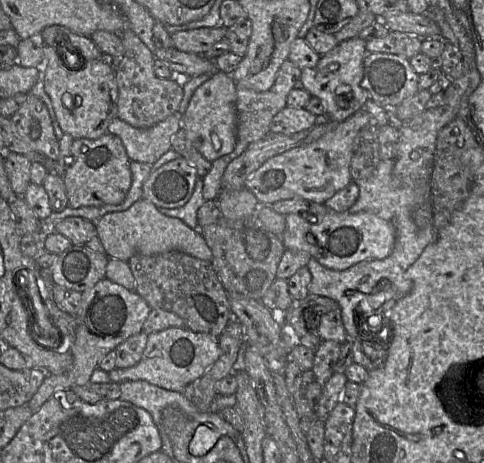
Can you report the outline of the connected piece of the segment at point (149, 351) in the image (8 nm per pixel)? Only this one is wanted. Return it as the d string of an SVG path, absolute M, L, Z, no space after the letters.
M172 327L148 334L141 360L136 365L126 369L116 368L108 373L112 382L144 380L167 390L184 393L187 386L199 380L220 355L216 338L186 327Z

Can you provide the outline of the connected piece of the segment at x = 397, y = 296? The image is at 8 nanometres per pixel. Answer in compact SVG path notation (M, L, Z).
M380 160L380 162L377 166L377 169L376 169L375 173L373 174L373 176L366 181L360 181L359 184L357 184L359 187L358 199L353 204L353 206L351 206L351 208L348 210L348 212L350 212L350 213L372 212L372 213L378 215L379 217L388 220L390 223L393 224L395 231L396 231L396 241L395 241L395 245L394 245L394 248L393 248L391 254L388 257L383 258L383 259L372 259L372 260L366 260L366 261L359 262L359 263L357 263L357 264L355 264L355 265L353 265L350 268L347 268L345 270L332 270L332 269L326 268L323 265L321 265L314 258L311 258L307 264L307 268L309 269L309 271L311 273L311 277L312 277L311 282L308 285L309 293L313 294L313 295L317 295L317 296L329 297L338 303L338 305L340 307L340 311L341 311L343 325L344 325L345 330L347 332L347 341L346 342L349 342L349 343L351 343L356 338L359 338L359 341L363 340L363 331L362 331L362 329L361 329L361 327L357 321L357 318L356 318L357 313L358 313L357 317L364 315L364 317L366 316L366 318L368 316L372 316L372 315L383 314L383 312L390 309L395 304L396 301L400 300L401 298L406 296L411 291L412 283L409 279L406 278L406 271L417 260L417 258L420 256L420 254L422 253L424 248L435 239L436 229L434 226L433 209L431 206L431 190L430 190L430 201L425 201L424 197L420 197L410 187L402 186L397 180L394 180L394 178L392 177L393 165L394 165L393 160Z

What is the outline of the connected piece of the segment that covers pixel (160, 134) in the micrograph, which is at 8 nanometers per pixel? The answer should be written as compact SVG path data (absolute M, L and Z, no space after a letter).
M173 114L153 127L136 128L116 117L108 131L121 139L130 161L154 164L172 149L171 138L181 122L181 115Z

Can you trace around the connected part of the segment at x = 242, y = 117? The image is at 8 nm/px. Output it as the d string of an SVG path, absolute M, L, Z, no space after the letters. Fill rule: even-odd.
M290 60L280 66L274 85L267 91L258 92L236 86L237 101L237 142L252 143L265 137L270 132L273 117L287 106L287 97L296 83L301 81L302 69Z

